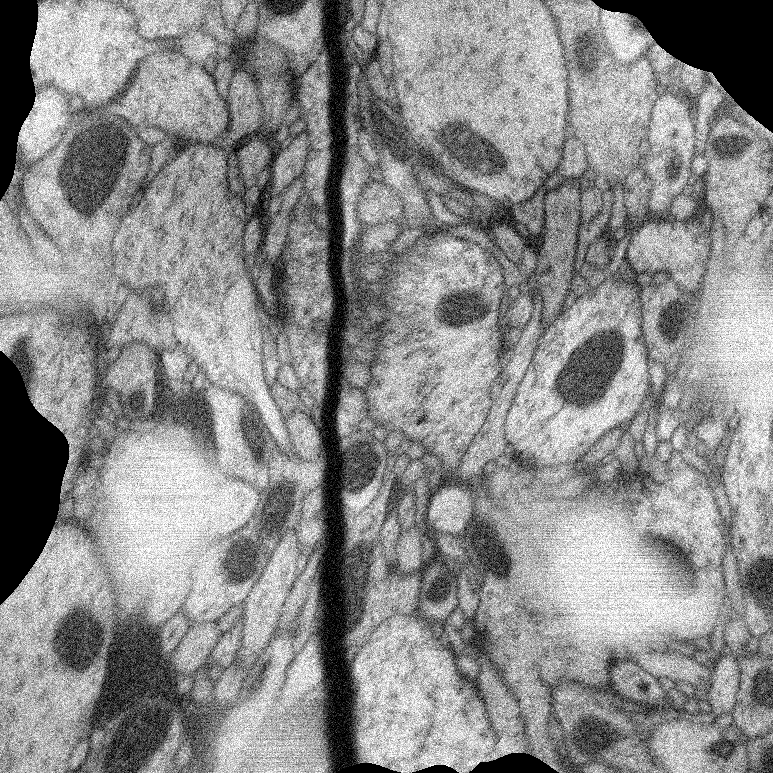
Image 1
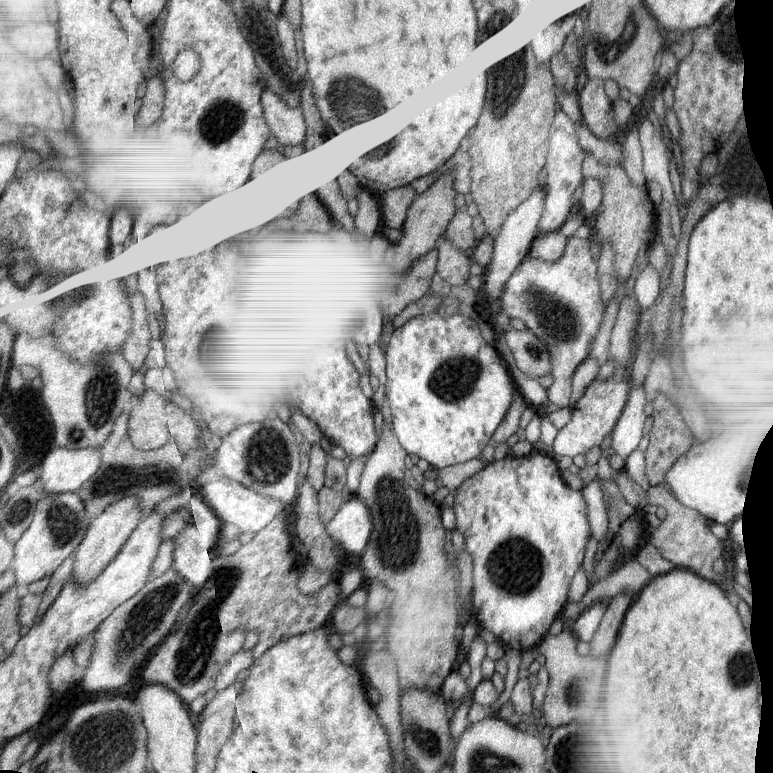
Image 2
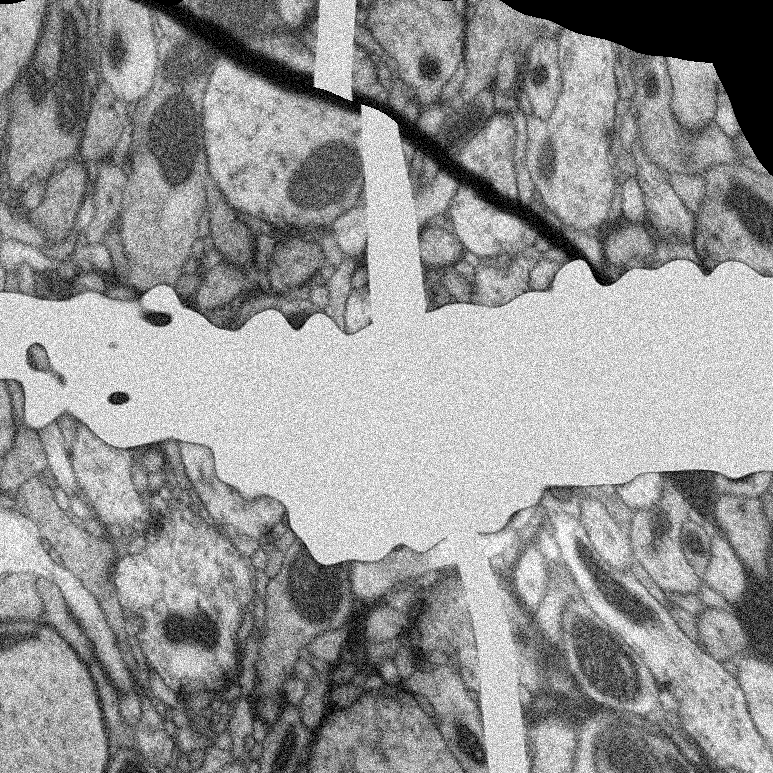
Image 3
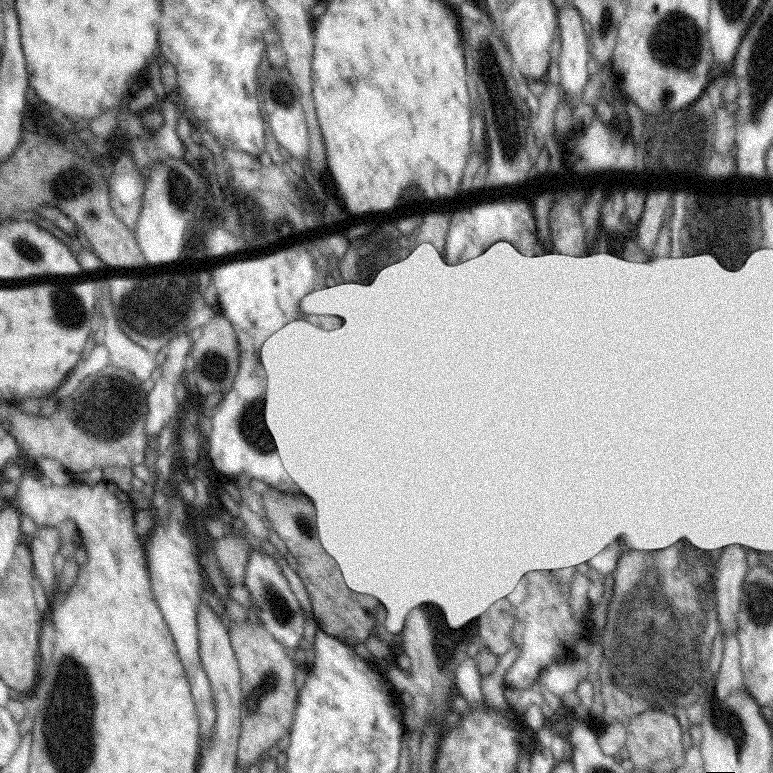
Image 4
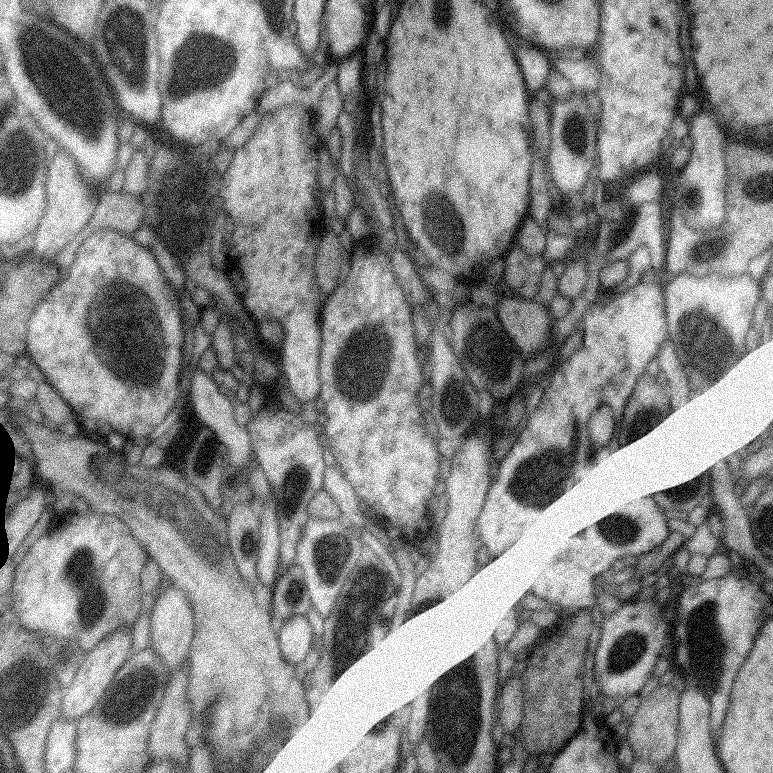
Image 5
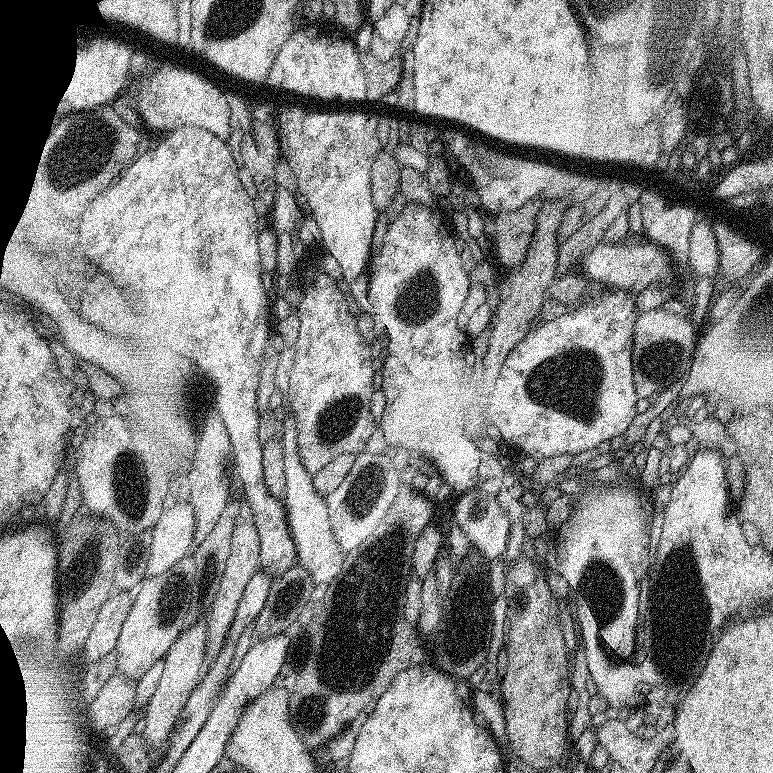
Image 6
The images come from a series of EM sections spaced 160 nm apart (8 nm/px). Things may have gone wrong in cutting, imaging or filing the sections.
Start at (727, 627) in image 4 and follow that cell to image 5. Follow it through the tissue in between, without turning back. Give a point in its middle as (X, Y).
(173, 620)

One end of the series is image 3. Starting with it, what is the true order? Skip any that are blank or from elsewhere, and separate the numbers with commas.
3, 2, 1, 6, 5, 4

